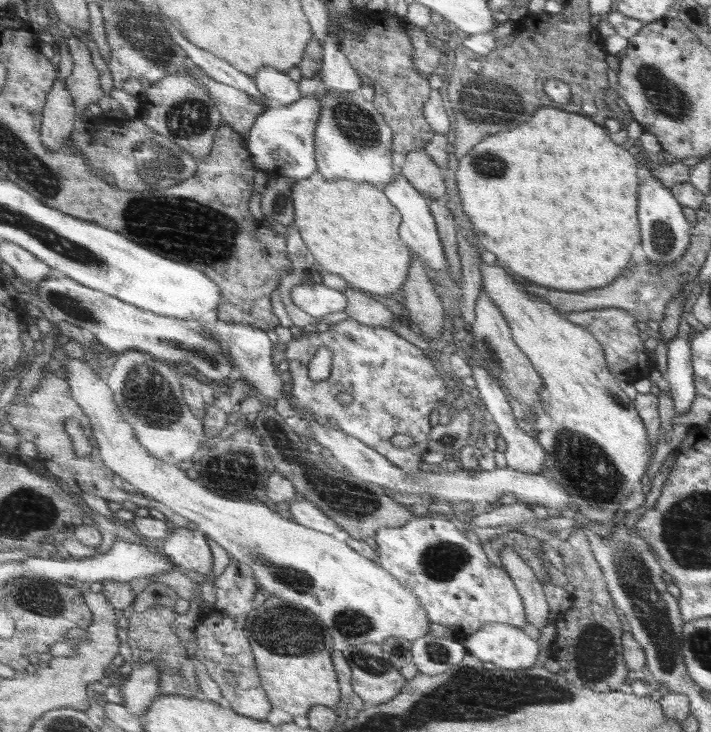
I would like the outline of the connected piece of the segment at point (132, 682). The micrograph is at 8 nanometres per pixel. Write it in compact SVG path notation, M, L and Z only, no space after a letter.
M154 663L137 664L128 678L121 687L122 695L127 708L140 716L159 697L159 668Z

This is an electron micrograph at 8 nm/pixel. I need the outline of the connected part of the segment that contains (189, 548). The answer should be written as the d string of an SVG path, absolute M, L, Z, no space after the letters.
M171 525L170 536L165 538L160 551L177 567L209 575L213 554L205 533Z

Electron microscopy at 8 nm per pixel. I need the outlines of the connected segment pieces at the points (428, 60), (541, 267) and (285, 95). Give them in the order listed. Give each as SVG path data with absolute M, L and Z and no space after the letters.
M402 16L404 20L405 32L411 38L413 46L411 57L413 67L424 76L430 76L434 69L440 64L440 50L432 45L428 45L426 33L422 28L416 26Z
M540 108L540 110L534 114L534 120L528 120L526 124L522 124L522 128L514 128L514 130L510 130L510 132L500 132L500 134L496 134L496 136L487 136L485 139L482 139L482 144L478 144L478 148L470 150L461 159L455 161L454 166L456 184L458 186L460 200L462 201L462 211L464 211L466 216L468 216L468 220L470 220L470 224L472 224L474 236L478 239L478 242L480 242L482 248L484 248L485 251L488 250L488 252L494 252L494 254L496 254L496 258L498 258L498 262L500 262L500 264L504 264L504 266L508 266L514 274L518 274L518 276L522 276L522 278L530 278L530 282L536 282L536 284L542 284L542 286L550 286L550 288L556 288L556 290L570 290L570 292L588 290L588 288L602 288L602 286L610 284L616 276L620 276L620 270L622 270L624 266L628 266L628 262L630 262L630 258L632 258L632 252L634 252L634 246L638 246L638 244L640 244L640 228L638 228L638 220L636 220L636 198L638 198L638 196L636 196L636 192L638 192L636 160L634 160L634 156L632 156L632 154L628 154L628 152L626 152L626 150L622 150L618 144L614 144L614 142L606 136L604 128L596 126L596 124L594 124L592 120L588 120L586 116L590 115L584 114L584 116L578 116L578 114L572 114L572 112L558 110L558 108Z
M262 67L252 76L256 88L275 105L289 105L301 98L297 82L286 72L274 67Z

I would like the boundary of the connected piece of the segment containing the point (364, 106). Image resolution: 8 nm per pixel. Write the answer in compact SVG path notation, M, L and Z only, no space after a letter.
M361 90L349 92L349 93L324 93L319 98L319 102L321 102L319 104L320 122L318 122L316 128L315 160L317 161L317 170L322 173L322 176L326 180L348 179L348 180L355 180L358 182L367 182L382 190L390 181L393 181L395 179L397 172L398 172L398 176L400 176L400 167L392 163L392 157L391 157L393 153L393 132L392 130L390 130L390 127L385 123L383 116L371 103L371 101L367 101L365 99Z

